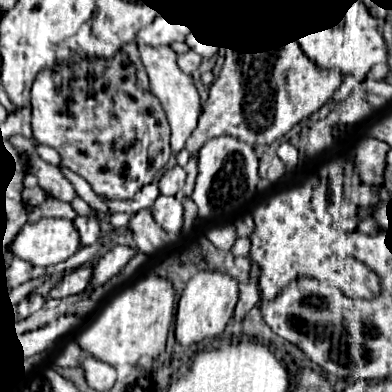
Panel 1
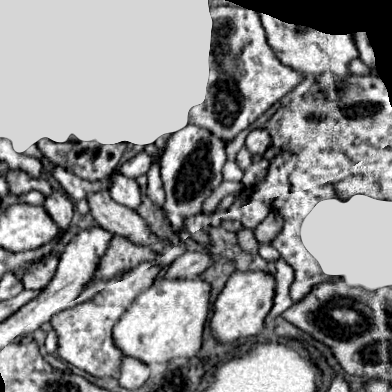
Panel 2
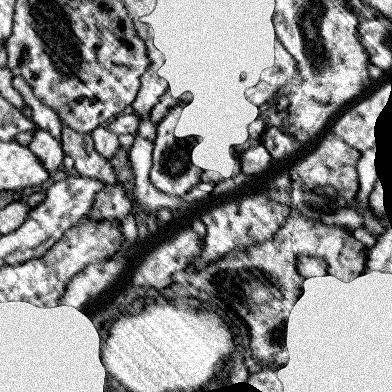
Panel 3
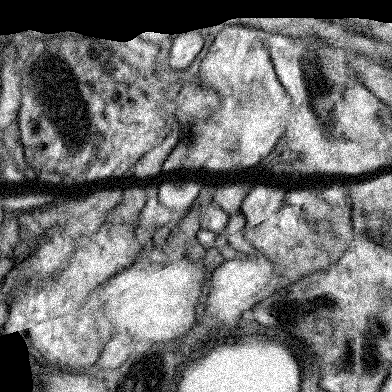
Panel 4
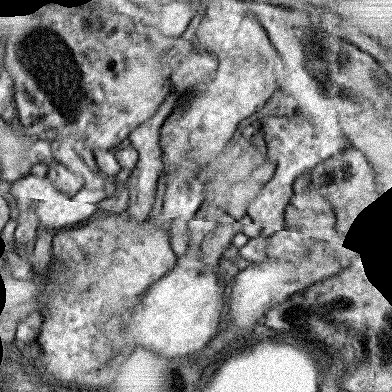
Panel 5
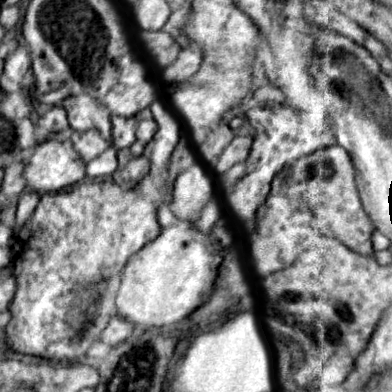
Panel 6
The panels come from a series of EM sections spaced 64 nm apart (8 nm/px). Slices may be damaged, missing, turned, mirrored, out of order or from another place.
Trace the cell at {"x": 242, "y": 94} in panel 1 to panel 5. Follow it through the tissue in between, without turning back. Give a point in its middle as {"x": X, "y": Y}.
{"x": 201, "y": 130}

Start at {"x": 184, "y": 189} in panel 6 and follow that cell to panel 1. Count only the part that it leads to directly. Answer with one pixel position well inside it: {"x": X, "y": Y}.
{"x": 227, "y": 169}

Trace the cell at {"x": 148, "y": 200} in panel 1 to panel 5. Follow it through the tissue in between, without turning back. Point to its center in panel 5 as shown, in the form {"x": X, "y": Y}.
{"x": 40, "y": 153}

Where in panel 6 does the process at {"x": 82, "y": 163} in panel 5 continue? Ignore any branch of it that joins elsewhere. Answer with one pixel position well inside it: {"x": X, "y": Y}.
{"x": 86, "y": 114}

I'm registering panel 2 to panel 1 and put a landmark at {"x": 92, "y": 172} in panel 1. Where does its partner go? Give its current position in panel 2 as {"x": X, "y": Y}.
{"x": 60, "y": 156}

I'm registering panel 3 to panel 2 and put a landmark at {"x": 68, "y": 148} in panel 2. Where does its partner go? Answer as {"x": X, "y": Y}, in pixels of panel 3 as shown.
{"x": 61, "y": 95}

